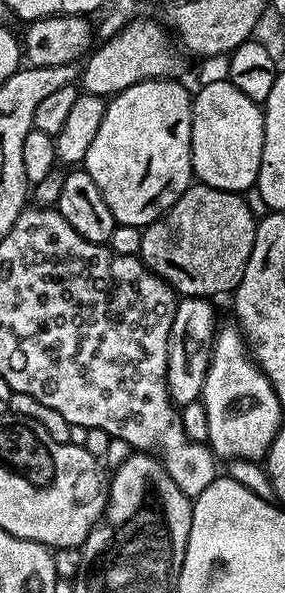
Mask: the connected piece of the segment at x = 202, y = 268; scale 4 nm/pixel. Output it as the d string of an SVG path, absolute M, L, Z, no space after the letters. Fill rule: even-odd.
M194 183L158 221L144 226L139 256L181 297L217 299L220 293L232 294L243 279L257 223L242 194Z

